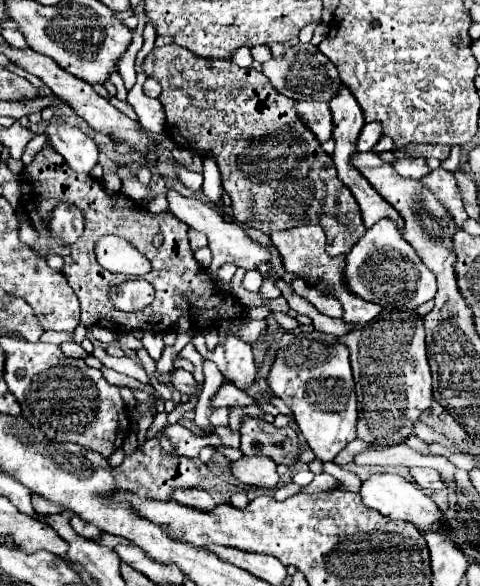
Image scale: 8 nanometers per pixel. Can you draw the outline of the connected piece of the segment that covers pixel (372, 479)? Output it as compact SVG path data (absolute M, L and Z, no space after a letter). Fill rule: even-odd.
M370 474L360 488L360 496L364 506L378 510L382 516L388 518L400 518L400 520L408 520L414 526L418 526L420 532L424 530L438 530L438 526L442 524L442 514L438 510L438 506L430 500L430 496L424 494L424 490L420 490L414 482L402 478L402 476L394 476L394 474Z

